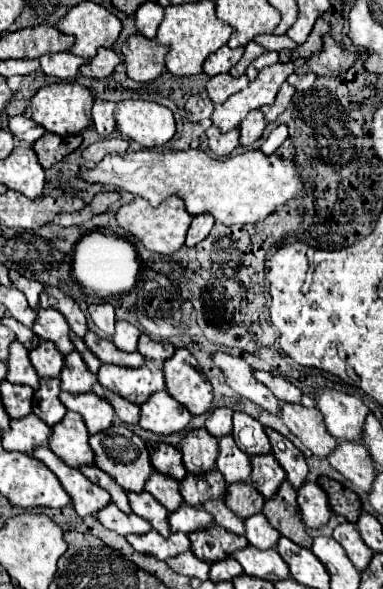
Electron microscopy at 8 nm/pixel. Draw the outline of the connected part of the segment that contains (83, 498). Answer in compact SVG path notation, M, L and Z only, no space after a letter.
M39 446L39 450L33 450L33 456L41 460L63 484L65 492L71 496L71 502L81 518L97 514L103 506L111 502L107 490L95 486L89 482L79 470L63 464L47 446Z

